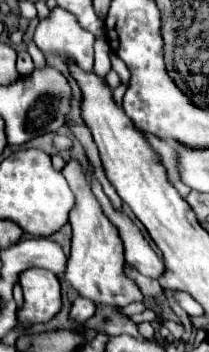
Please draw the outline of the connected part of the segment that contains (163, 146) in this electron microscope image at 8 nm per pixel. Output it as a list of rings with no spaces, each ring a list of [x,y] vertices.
[[[144,133],[144,137],[146,137],[146,141],[150,143],[150,147],[158,153],[160,163],[164,165],[164,169],[166,169],[166,173],[168,173],[168,181],[178,189],[178,193],[180,193],[182,197],[188,197],[190,187],[186,187],[186,185],[180,181],[180,177],[178,177],[178,169],[174,167],[174,165],[176,165],[176,159],[174,159],[176,155],[174,155],[174,149],[170,147],[170,143],[162,141],[160,137],[156,137],[156,135],[152,135],[152,133]]]

